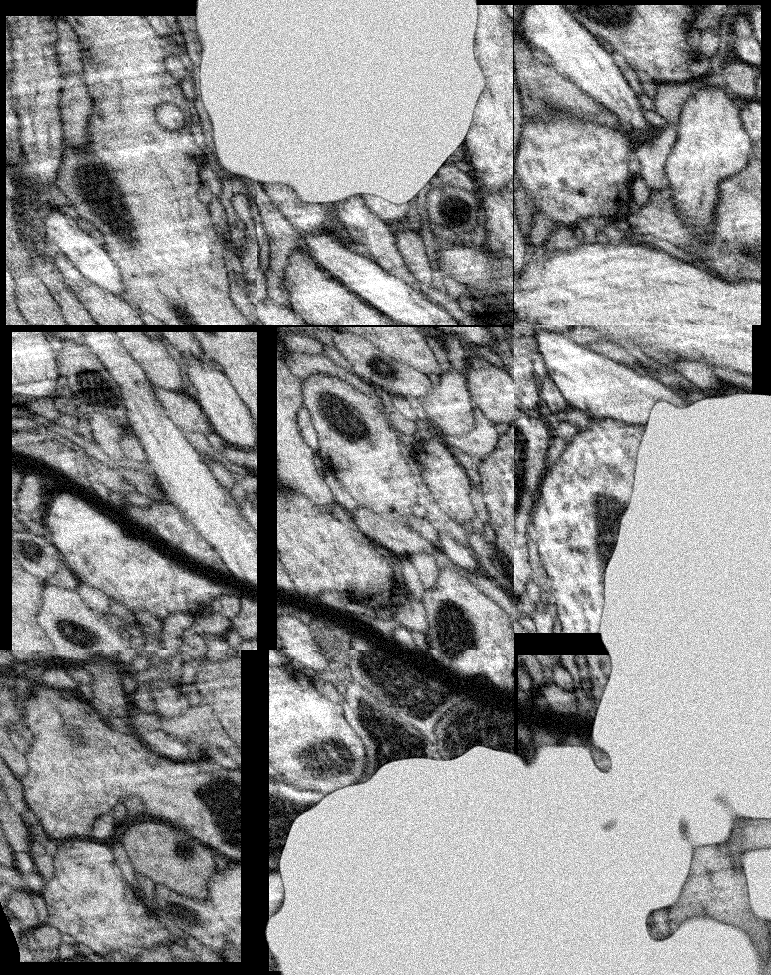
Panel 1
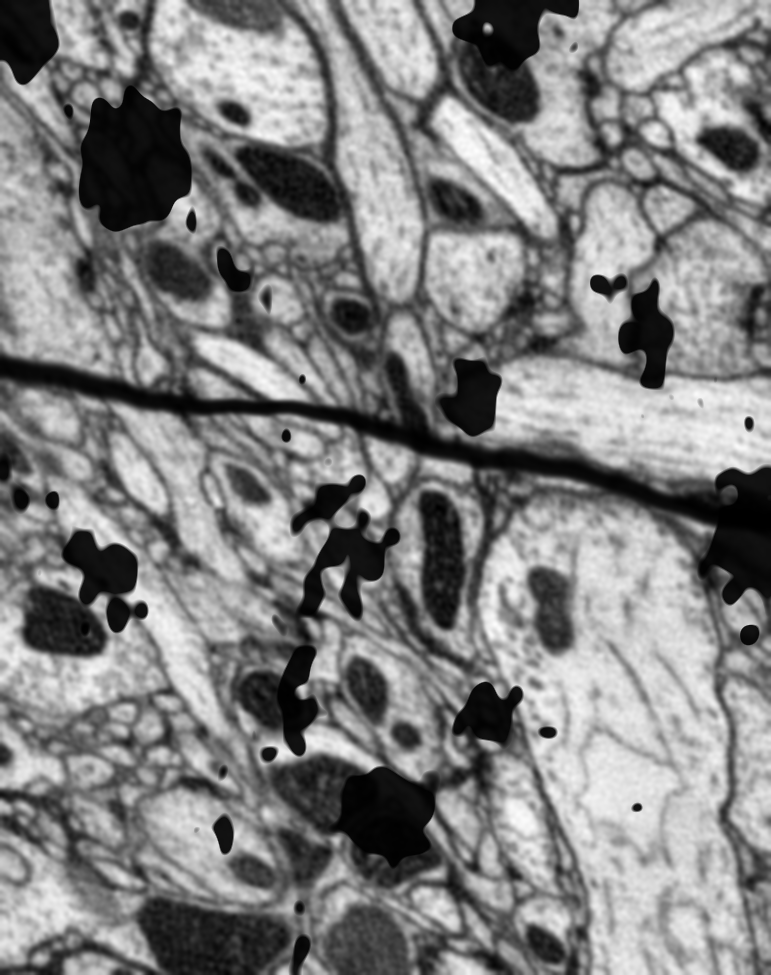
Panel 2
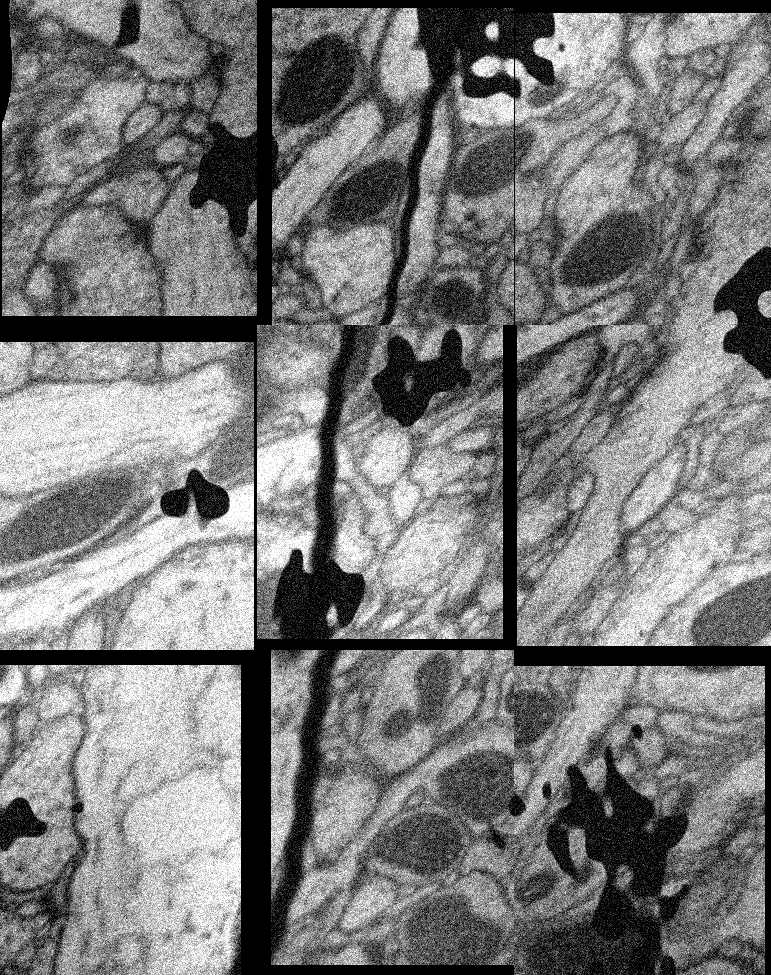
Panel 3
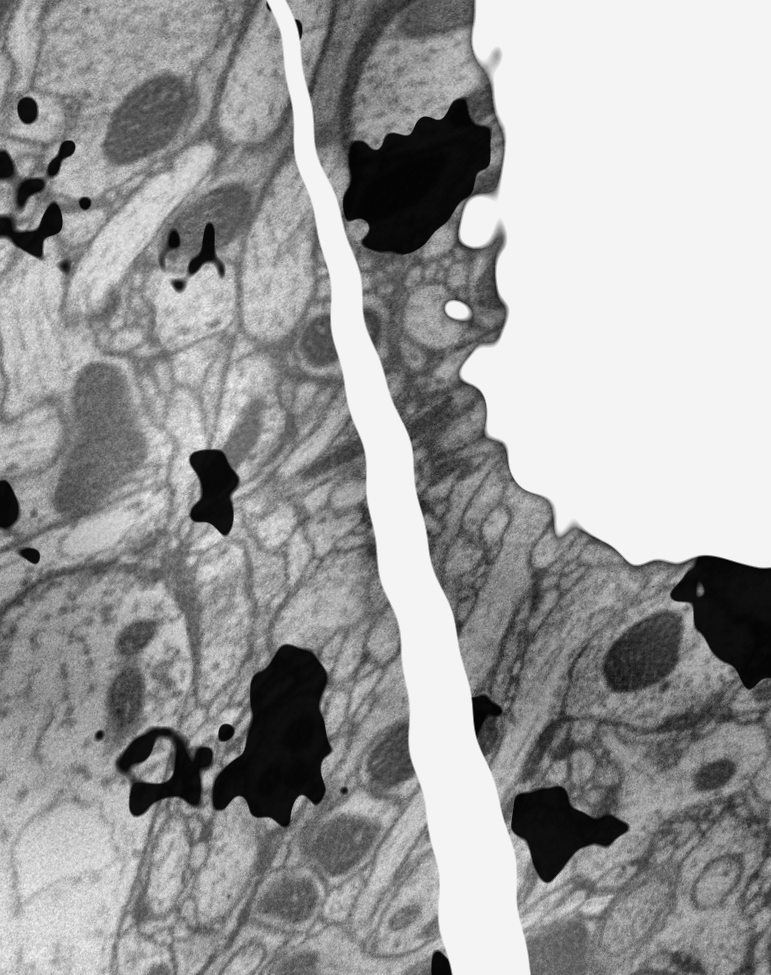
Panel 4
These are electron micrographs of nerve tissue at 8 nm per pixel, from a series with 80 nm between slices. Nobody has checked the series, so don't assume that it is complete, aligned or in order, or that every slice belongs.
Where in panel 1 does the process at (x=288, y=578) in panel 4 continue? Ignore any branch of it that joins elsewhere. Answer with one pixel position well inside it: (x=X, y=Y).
(x=483, y=441)

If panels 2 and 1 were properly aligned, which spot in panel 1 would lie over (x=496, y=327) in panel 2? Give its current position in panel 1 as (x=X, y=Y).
(x=590, y=223)

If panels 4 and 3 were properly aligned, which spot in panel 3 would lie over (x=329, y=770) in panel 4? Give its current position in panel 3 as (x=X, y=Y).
(x=464, y=713)

